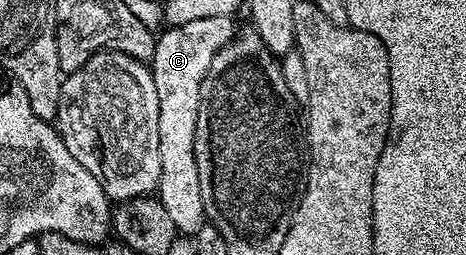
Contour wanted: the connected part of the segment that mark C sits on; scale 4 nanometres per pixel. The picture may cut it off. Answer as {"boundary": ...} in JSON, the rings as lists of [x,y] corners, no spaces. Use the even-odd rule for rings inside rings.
{"boundary":[[[191,20],[191,23],[193,26],[185,25],[181,34],[170,34],[165,30],[157,38],[151,59],[159,110],[173,110],[173,114],[177,114],[177,118],[173,118],[173,126],[159,126],[159,134],[165,134],[165,158],[169,158],[169,166],[173,166],[173,170],[165,170],[165,200],[162,204],[167,208],[178,233],[185,236],[195,234],[205,222],[203,200],[197,202],[197,190],[177,182],[177,174],[189,174],[189,178],[193,178],[195,156],[189,158],[189,138],[195,140],[197,125],[193,123],[193,102],[199,104],[199,88],[203,84],[201,62],[205,62],[205,58],[213,58],[217,42],[221,42],[221,34],[229,34],[229,26],[225,26],[225,22]],[[201,42],[205,42],[205,50],[197,50]]]}

